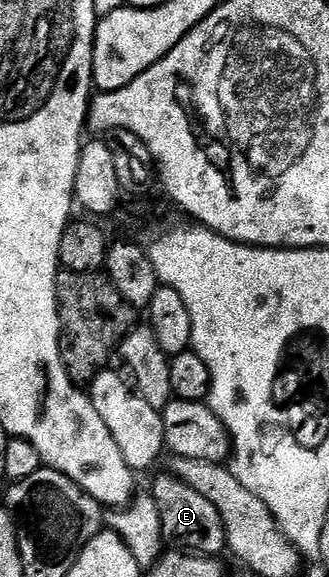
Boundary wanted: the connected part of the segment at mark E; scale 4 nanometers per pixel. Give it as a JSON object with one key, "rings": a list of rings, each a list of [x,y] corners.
{"rings":[[[166,473],[153,483],[153,503],[157,506],[156,522],[161,524],[161,533],[170,544],[181,549],[188,549],[201,557],[217,557],[220,551],[226,550],[229,538],[223,525],[223,517],[219,517],[219,509],[202,497],[187,481],[178,475]]]}

